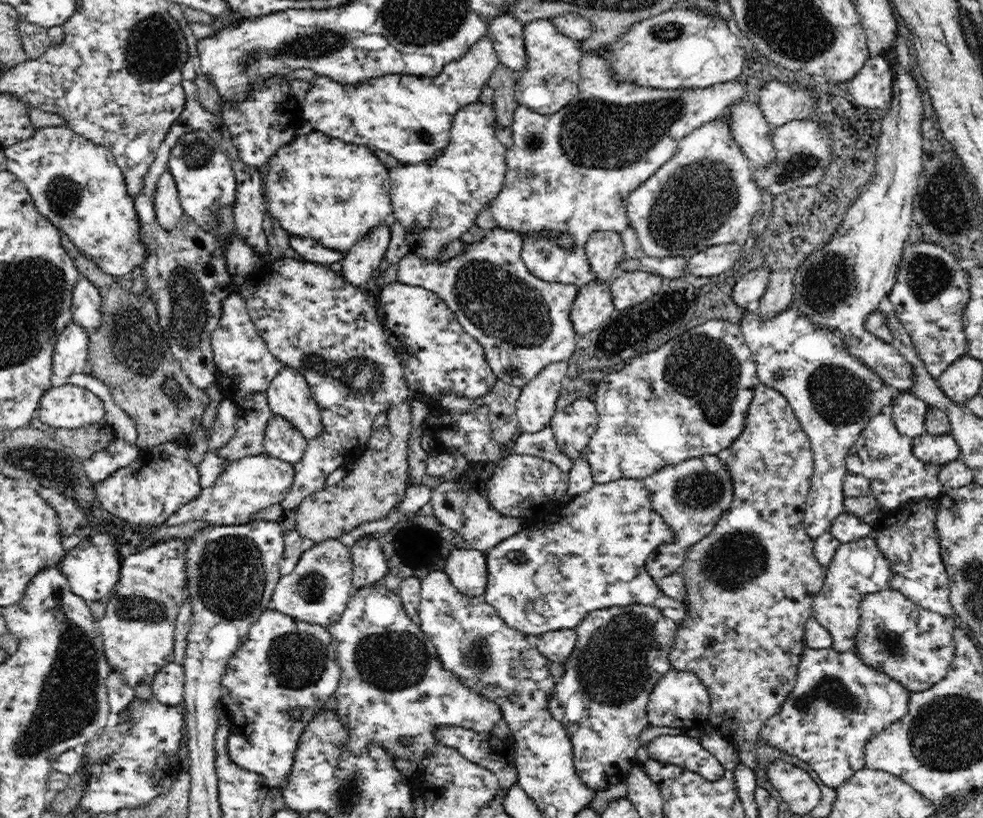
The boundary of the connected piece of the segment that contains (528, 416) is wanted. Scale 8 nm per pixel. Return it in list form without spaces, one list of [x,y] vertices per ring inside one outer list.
[[[567,361],[545,366],[521,387],[515,406],[519,432],[533,433],[549,426],[567,366]]]

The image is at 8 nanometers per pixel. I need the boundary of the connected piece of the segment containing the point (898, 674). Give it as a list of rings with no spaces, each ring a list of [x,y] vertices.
[[[892,588],[864,594],[858,611],[860,611],[860,622],[858,622],[860,626],[853,636],[853,644],[856,647],[854,652],[866,666],[880,669],[881,673],[888,674],[889,678],[904,686],[909,693],[929,691],[946,677],[955,656],[952,636],[952,630],[957,623],[955,618],[926,610],[906,598],[899,590]]]

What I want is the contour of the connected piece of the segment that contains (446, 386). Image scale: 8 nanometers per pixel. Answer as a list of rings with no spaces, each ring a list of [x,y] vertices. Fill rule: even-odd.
[[[393,281],[379,294],[384,309],[384,334],[404,361],[405,378],[415,397],[454,393],[466,398],[488,394],[497,376],[487,363],[483,346],[468,334],[438,294],[422,286]]]

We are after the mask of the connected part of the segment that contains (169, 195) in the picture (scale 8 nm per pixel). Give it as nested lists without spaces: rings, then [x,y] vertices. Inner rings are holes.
[[[166,170],[159,178],[156,186],[156,218],[162,223],[164,228],[172,231],[176,227],[176,222],[184,216],[183,209],[178,195],[176,181],[172,177],[172,172]]]

